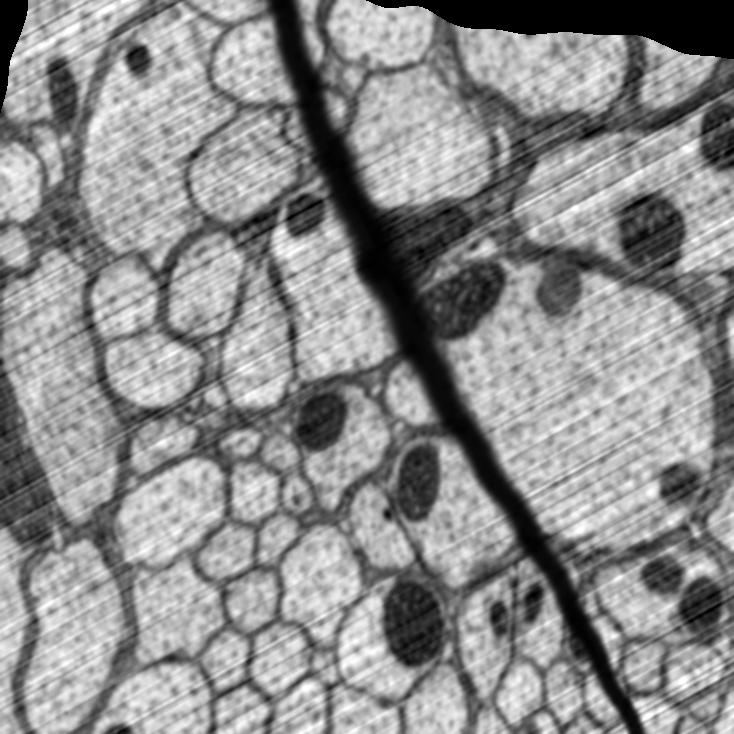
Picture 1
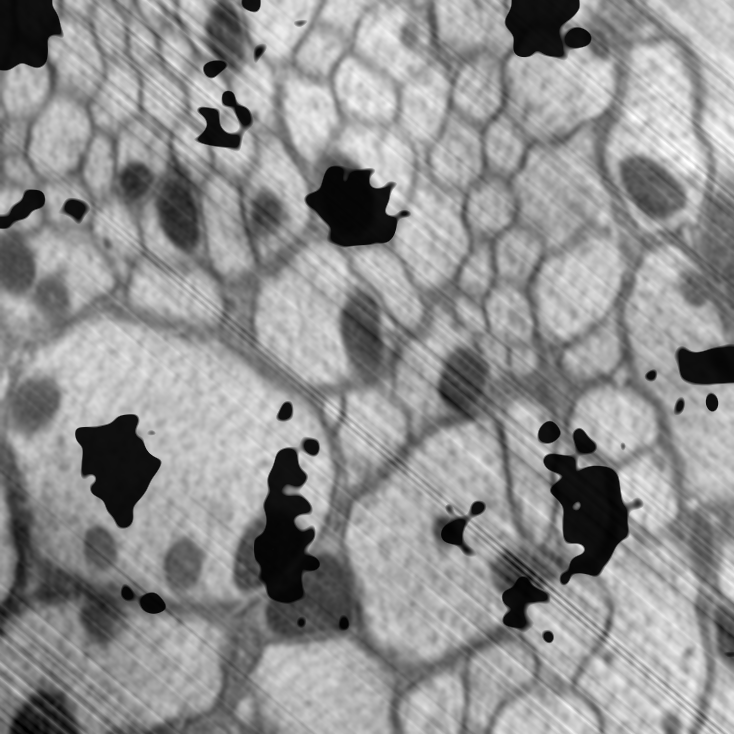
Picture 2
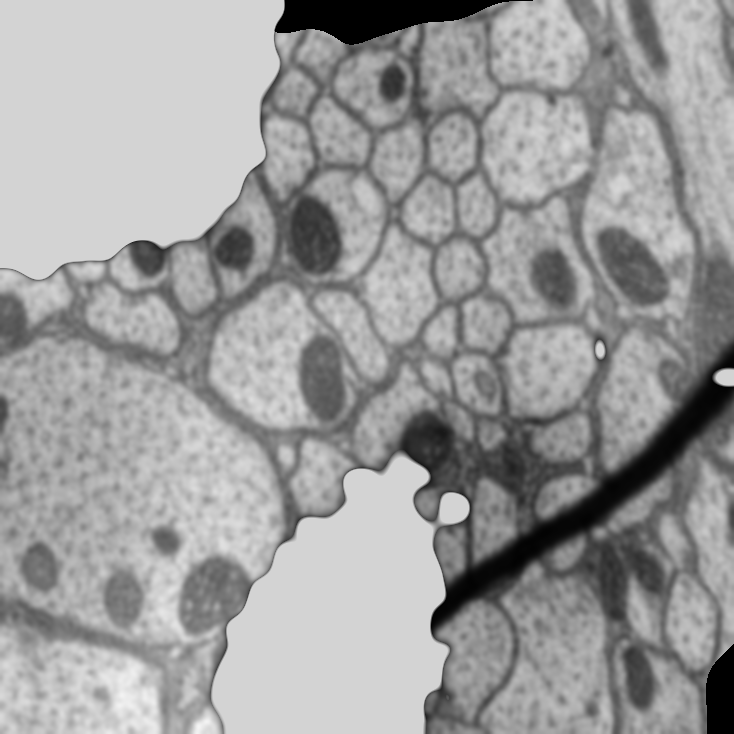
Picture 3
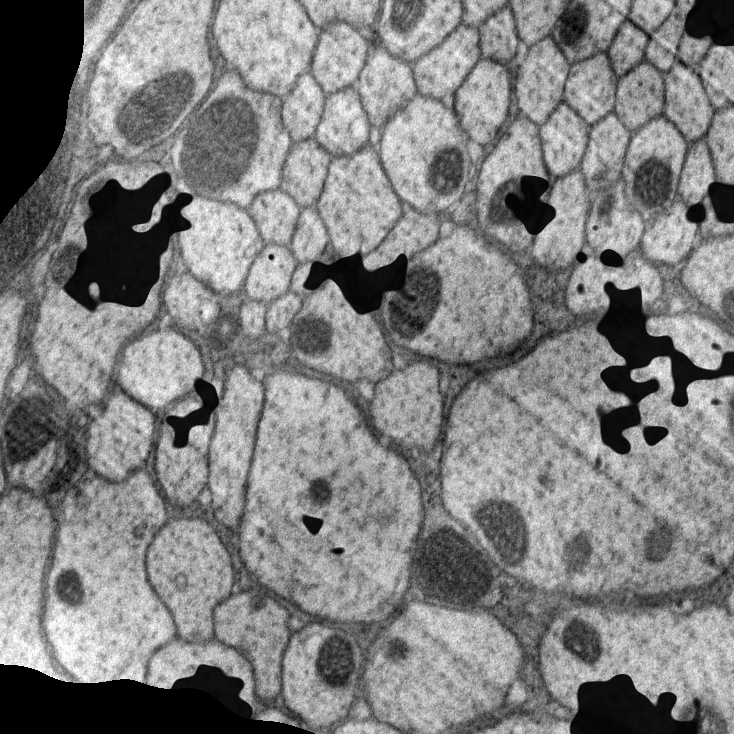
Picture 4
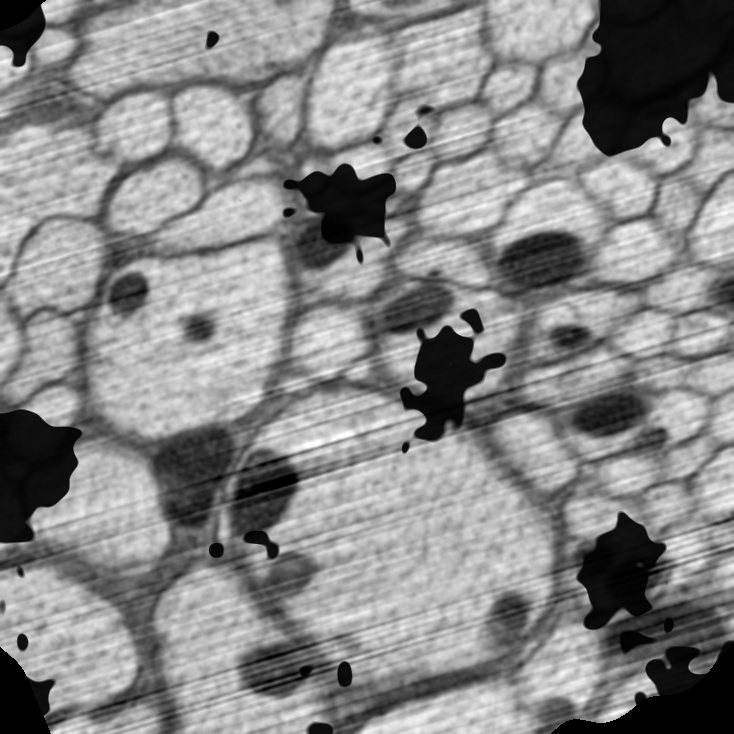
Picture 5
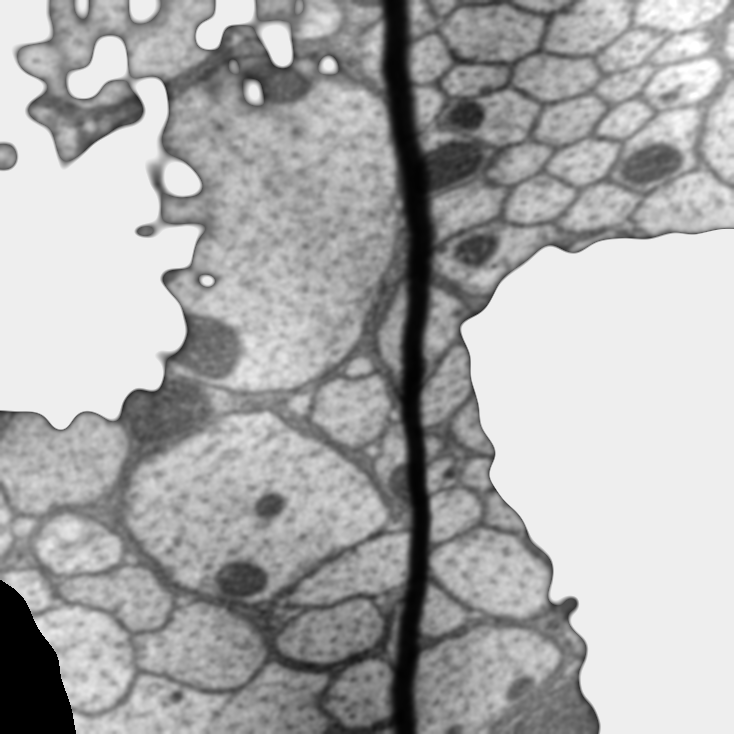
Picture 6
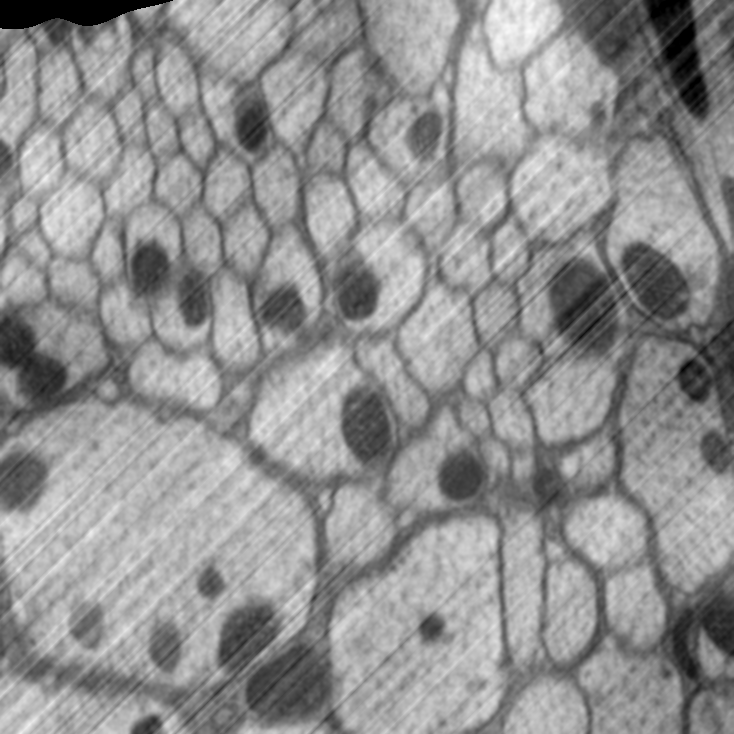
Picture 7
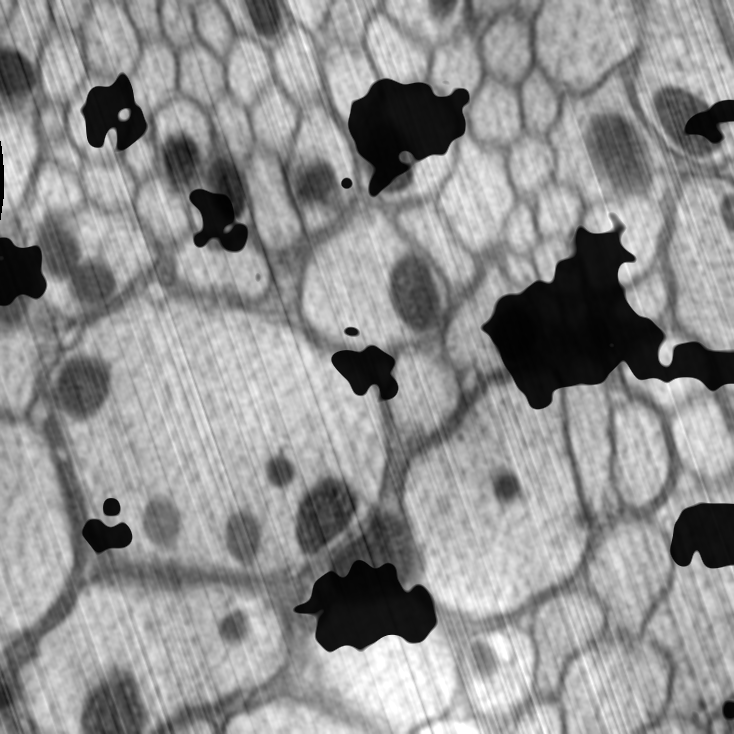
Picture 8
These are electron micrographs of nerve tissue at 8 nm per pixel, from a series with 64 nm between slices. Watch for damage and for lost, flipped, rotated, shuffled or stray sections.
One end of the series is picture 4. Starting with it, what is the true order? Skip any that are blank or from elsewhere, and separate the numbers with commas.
4, 7, 8, 3, 2, 6, 5, 1

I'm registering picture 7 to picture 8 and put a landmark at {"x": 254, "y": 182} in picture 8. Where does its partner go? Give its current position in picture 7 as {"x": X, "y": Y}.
{"x": 218, "y": 292}

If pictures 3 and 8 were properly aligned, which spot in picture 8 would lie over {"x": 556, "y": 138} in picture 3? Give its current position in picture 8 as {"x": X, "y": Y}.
{"x": 609, "y": 17}

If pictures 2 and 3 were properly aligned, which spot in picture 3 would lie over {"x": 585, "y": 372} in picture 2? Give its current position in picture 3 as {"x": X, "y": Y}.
{"x": 554, "y": 450}

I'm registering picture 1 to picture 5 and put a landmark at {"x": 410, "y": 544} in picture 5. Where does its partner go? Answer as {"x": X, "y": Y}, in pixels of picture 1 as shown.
{"x": 575, "y": 411}

